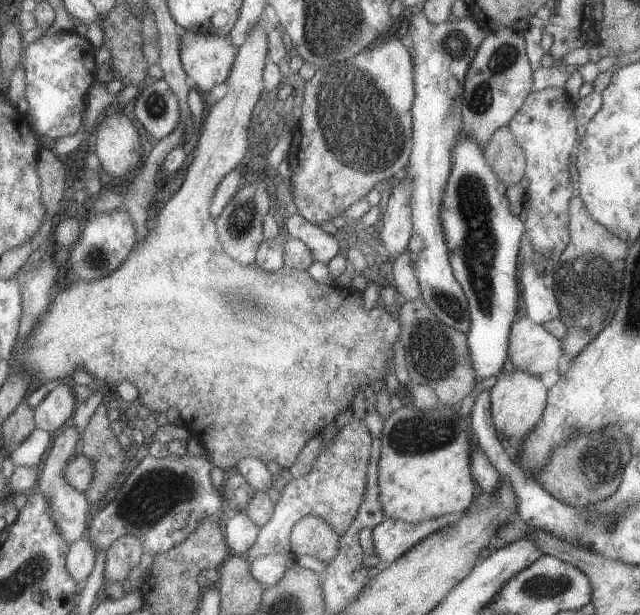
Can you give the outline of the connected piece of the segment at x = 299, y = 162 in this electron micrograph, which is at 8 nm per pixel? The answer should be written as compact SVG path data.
M389 33L389 37L379 45L371 46L360 51L357 55L349 58L349 61L343 63L335 63L331 67L316 68L314 75L304 82L304 96L301 108L301 118L291 131L290 146L287 159L288 166L291 170L290 187L292 200L296 207L296 213L305 218L312 224L320 224L324 221L330 221L337 215L342 215L347 208L354 207L364 195L372 189L377 181L383 183L391 182L397 178L404 167L407 166L408 157L412 150L412 115L410 112L414 100L414 71L412 69L412 59L409 51L407 51L402 40L397 40L393 33Z

